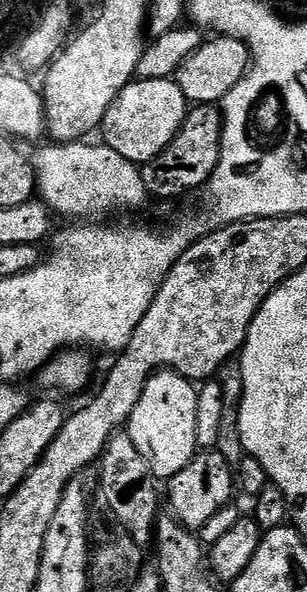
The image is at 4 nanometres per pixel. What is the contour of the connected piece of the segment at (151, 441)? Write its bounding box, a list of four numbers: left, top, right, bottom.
[125,370,198,479]

